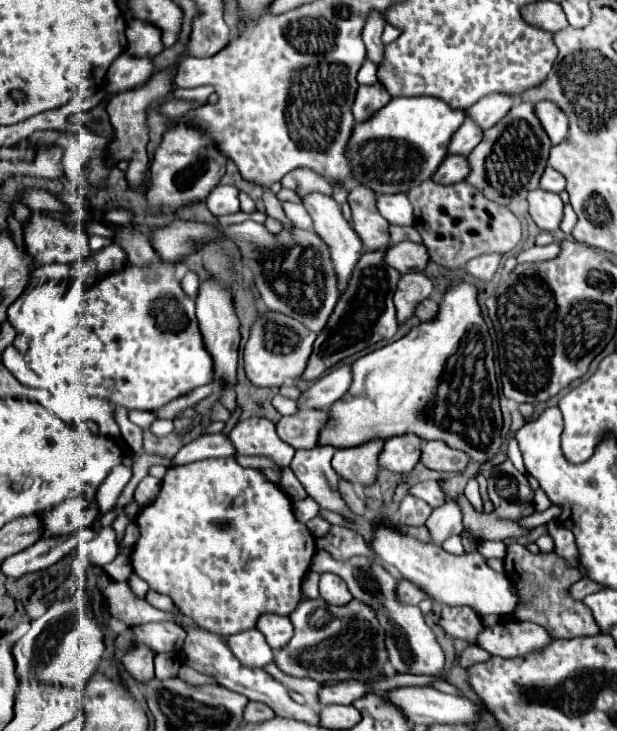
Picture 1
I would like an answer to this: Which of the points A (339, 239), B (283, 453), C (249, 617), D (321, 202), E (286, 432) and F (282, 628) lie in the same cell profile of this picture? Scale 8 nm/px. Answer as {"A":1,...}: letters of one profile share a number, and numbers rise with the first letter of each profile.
{"A":1,"B":2,"C":3,"D":1,"E":4,"F":5}

